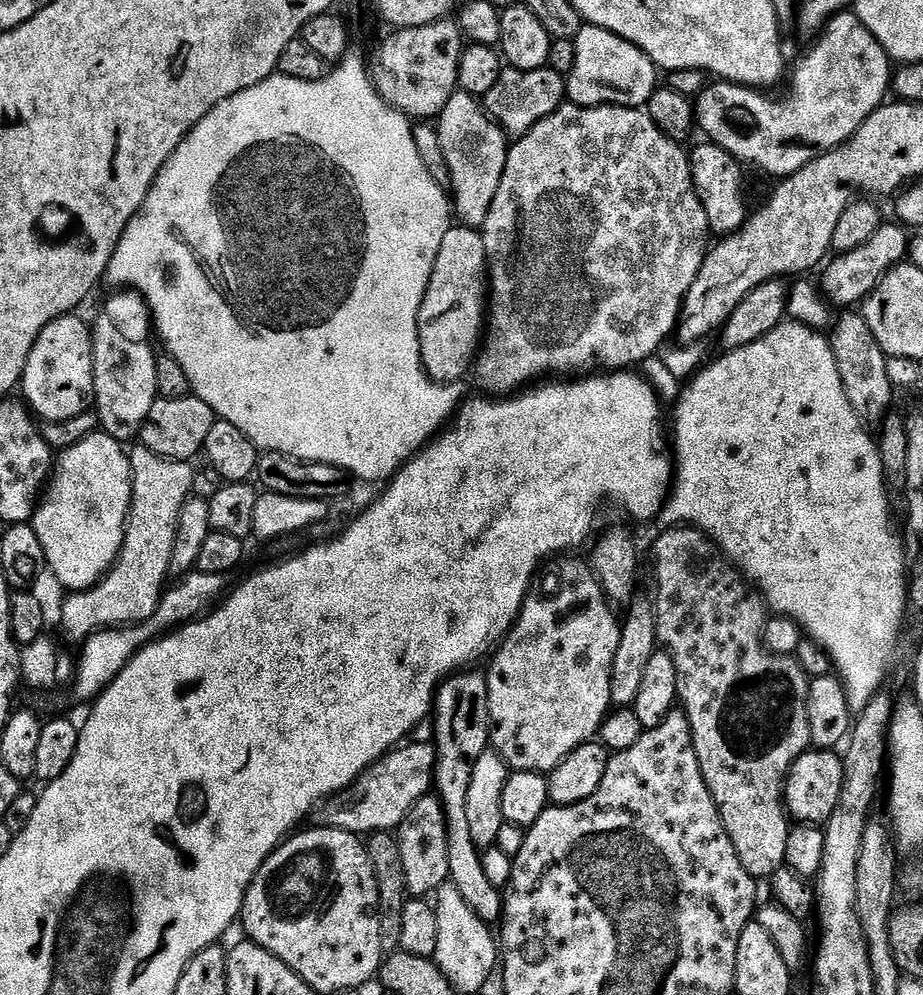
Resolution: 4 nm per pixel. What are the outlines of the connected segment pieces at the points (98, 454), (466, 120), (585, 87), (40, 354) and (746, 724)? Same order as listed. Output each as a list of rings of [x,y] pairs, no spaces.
[[[97,430],[74,447],[65,448],[59,453],[54,464],[54,475],[43,493],[31,525],[38,534],[38,542],[42,542],[46,550],[51,575],[56,575],[57,582],[68,588],[69,593],[87,592],[89,588],[96,587],[115,568],[124,549],[129,529],[132,496],[132,462],[125,445],[114,437]]]
[[[463,90],[457,91],[456,95],[446,106],[444,112],[438,117],[438,131],[441,148],[444,151],[444,162],[450,184],[456,187],[454,192],[454,212],[461,225],[469,229],[483,229],[488,221],[488,215],[492,209],[494,198],[498,194],[501,184],[504,183],[504,171],[508,168],[508,156],[510,153],[510,137],[503,127],[486,111],[477,97]]]
[[[587,25],[579,29],[572,45],[574,64],[566,78],[566,94],[577,107],[584,110],[605,106],[643,109],[659,89],[660,70],[656,64],[642,49],[621,36]]]
[[[69,314],[60,316],[53,324],[44,328],[26,366],[22,381],[22,392],[28,399],[28,404],[37,412],[35,415],[44,422],[62,422],[78,418],[89,411],[90,401],[98,388],[98,376],[94,371],[93,329],[84,320],[79,320],[79,315]]]
[[[672,526],[657,538],[654,544],[654,551],[658,554],[659,581],[666,580],[671,588],[675,590],[675,608],[671,611],[671,618],[657,626],[658,640],[661,645],[670,653],[673,661],[678,667],[678,676],[682,681],[682,708],[688,711],[687,723],[695,739],[697,752],[700,755],[700,762],[708,780],[708,786],[712,796],[716,800],[720,810],[720,817],[724,821],[736,849],[740,854],[748,872],[755,876],[757,872],[768,872],[775,877],[785,867],[784,859],[790,856],[790,840],[788,844],[788,820],[789,813],[786,811],[786,781],[797,760],[813,747],[812,742],[812,713],[810,701],[812,698],[812,680],[799,662],[778,656],[765,640],[765,632],[768,629],[770,609],[761,593],[750,583],[747,576],[741,569],[737,568],[699,528],[691,526]]]

